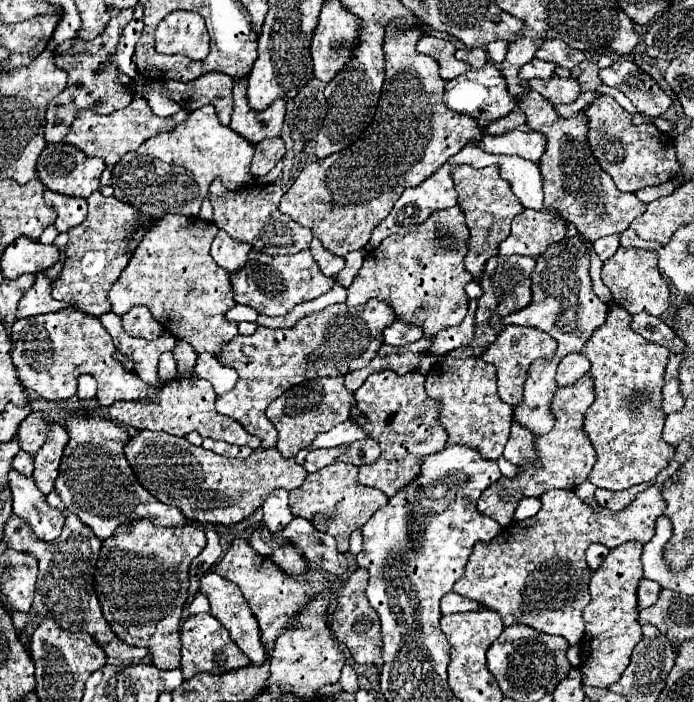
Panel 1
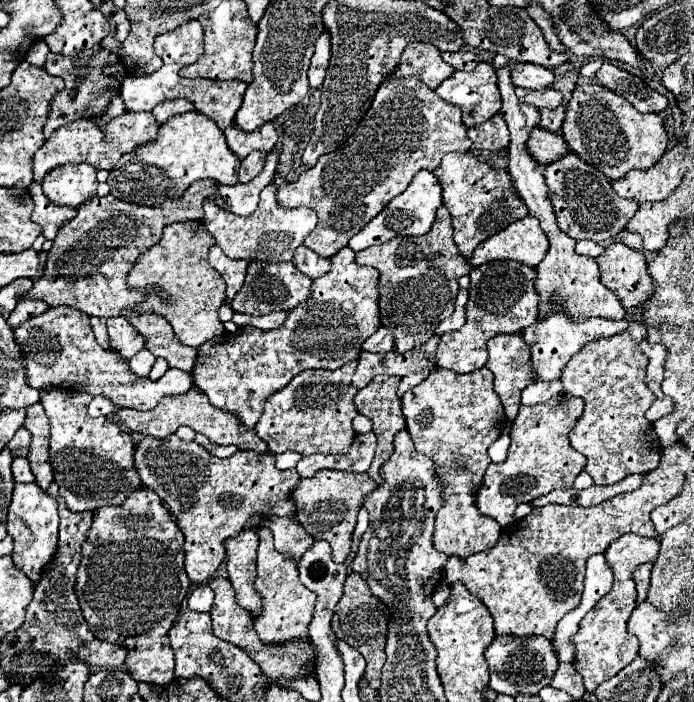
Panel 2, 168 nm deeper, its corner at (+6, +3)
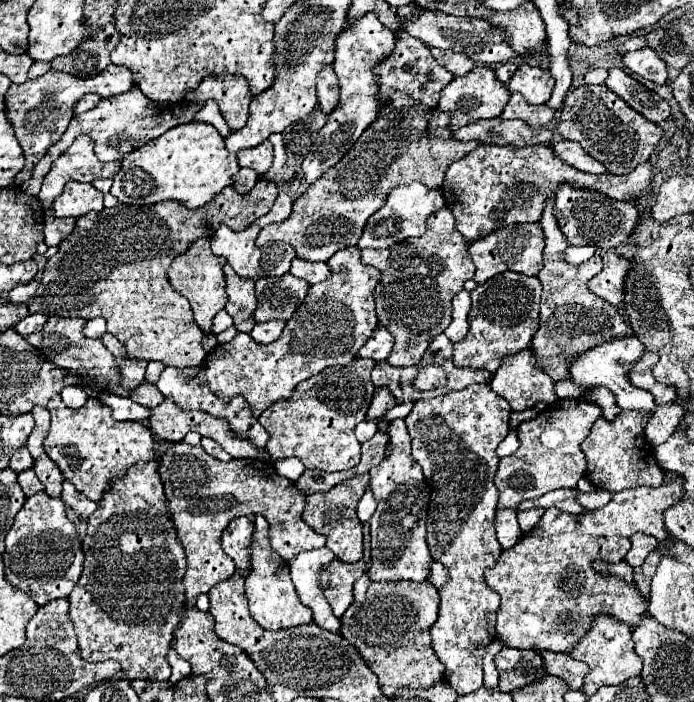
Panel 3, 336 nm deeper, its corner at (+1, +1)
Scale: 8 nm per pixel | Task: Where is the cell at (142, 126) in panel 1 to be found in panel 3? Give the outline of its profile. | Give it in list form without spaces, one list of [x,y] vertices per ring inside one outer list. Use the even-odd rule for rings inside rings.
[[[81,135],[73,141],[73,145],[53,163],[51,171],[43,179],[41,193],[37,195],[45,209],[51,209],[53,201],[61,195],[67,181],[81,181],[89,183],[97,177],[115,177],[119,169],[117,163],[101,163],[93,151],[95,143]]]

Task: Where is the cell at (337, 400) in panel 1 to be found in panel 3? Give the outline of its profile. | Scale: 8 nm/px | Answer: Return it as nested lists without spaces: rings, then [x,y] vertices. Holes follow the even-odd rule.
[[[355,357],[347,365],[327,367],[311,379],[301,381],[289,401],[277,401],[265,409],[259,423],[269,433],[265,449],[269,451],[271,461],[297,457],[303,461],[305,469],[319,469],[325,473],[353,469],[359,465],[361,453],[359,441],[355,439],[355,425],[365,421],[375,393],[375,385],[371,383],[373,367],[373,359],[361,357]]]

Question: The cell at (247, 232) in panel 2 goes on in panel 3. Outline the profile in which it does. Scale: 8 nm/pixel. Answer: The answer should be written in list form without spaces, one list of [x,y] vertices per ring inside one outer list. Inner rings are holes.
[[[279,193],[279,197],[275,199],[271,211],[263,217],[259,217],[251,227],[247,227],[245,231],[241,233],[233,233],[227,225],[221,225],[217,229],[217,233],[211,237],[211,249],[213,249],[213,255],[219,255],[219,257],[225,257],[227,263],[235,269],[237,275],[241,275],[241,279],[253,279],[257,281],[259,277],[281,277],[285,273],[289,273],[289,267],[291,267],[291,259],[295,257],[295,249],[291,245],[263,245],[263,247],[257,247],[255,245],[255,239],[259,235],[259,231],[269,225],[269,223],[277,223],[277,221],[285,221],[289,215],[291,215],[291,199],[287,193]]]

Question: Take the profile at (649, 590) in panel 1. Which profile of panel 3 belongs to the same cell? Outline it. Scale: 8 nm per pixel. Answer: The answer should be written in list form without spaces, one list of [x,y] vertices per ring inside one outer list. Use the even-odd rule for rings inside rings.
[[[649,553],[645,563],[641,567],[635,569],[633,573],[633,581],[637,585],[637,589],[643,593],[643,597],[649,597],[649,585],[651,585],[651,577],[657,571],[657,565],[661,561],[661,553]]]

